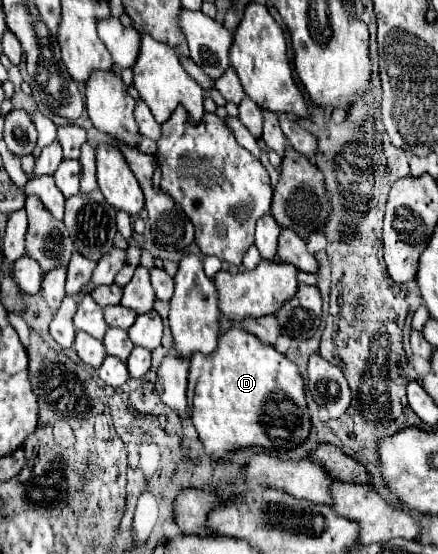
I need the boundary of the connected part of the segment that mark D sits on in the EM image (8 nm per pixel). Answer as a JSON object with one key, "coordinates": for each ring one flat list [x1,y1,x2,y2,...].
{"coordinates":[[229,328,227,332,219,334,217,348,211,354,193,354,189,360,189,386,187,386,187,400,189,400,189,414,197,428,199,440,205,446,205,452,211,458,219,458,221,454,239,448,239,446,265,446,265,448,281,448,289,450,301,444,309,434,309,412,303,392,303,378,299,368,287,360,281,352,277,352,269,344,261,344,259,338,253,338,243,328]]}

